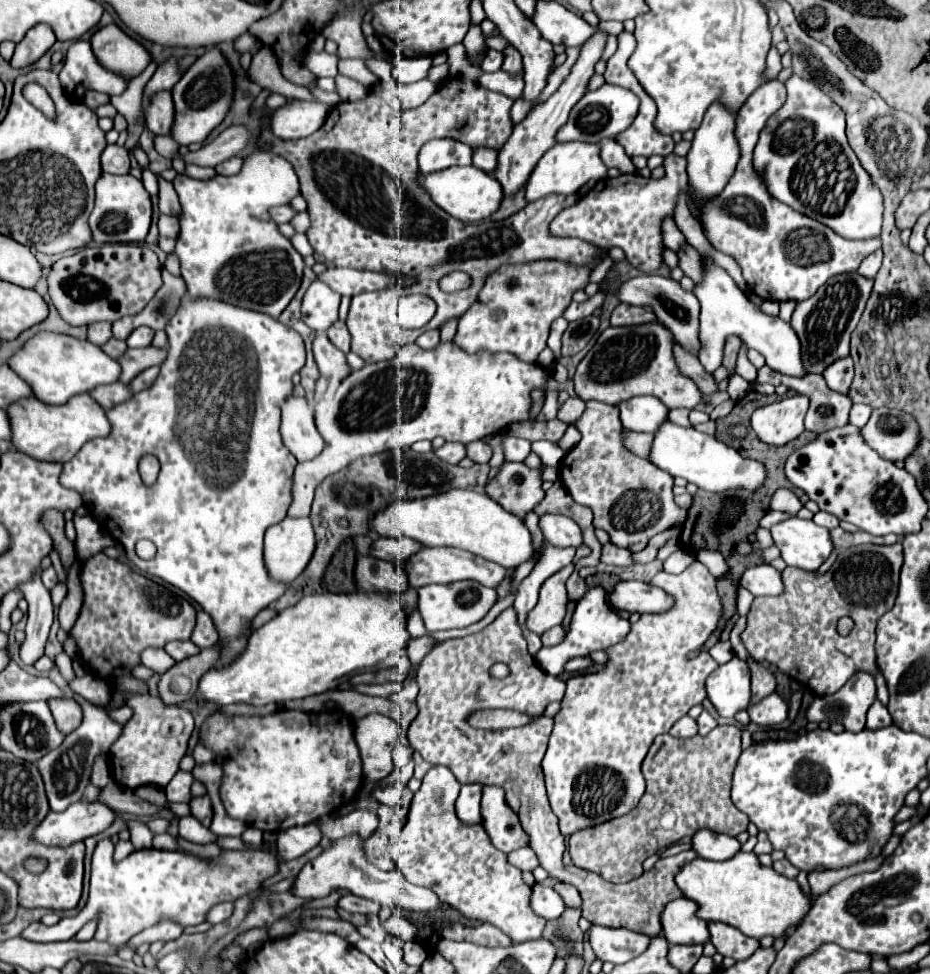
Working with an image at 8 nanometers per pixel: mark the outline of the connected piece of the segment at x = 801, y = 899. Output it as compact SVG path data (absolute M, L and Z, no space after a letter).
M741 851L739 855L735 855L735 859L727 859L727 861L707 861L699 857L687 863L687 867L679 871L675 881L687 899L693 899L695 903L699 903L699 917L703 917L705 921L727 923L739 929L743 935L755 937L755 939L763 939L767 935L771 935L773 939L785 937L787 929L801 925L803 917L811 911L811 895L807 895L795 879L789 879L777 873L773 867L763 867L755 853Z

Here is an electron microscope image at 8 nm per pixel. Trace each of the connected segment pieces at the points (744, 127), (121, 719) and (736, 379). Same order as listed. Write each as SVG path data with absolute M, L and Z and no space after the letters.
M771 47L765 67L765 77L769 79L769 83L763 83L749 95L735 120L735 136L741 149L737 169L725 189L715 195L707 203L707 207L699 207L699 219L705 237L717 251L731 255L737 261L749 289L757 297L769 301L805 301L813 297L817 289L831 277L857 271L861 261L881 247L881 239L875 237L863 241L847 241L823 223L801 215L789 205L771 197L763 187L763 181L755 173L751 159L757 137L767 119L785 103L785 85L781 81L775 81L781 69L781 55L775 47Z
M123 705L123 707L117 707L117 709L111 709L111 711L107 711L107 715L115 721L115 723L119 723L119 725L125 725L129 719L131 719L131 709L127 707L127 705Z
M733 373L731 377L729 377L729 387L727 387L727 391L729 391L729 397L733 399L733 401L737 401L737 399L741 399L747 391L749 391L749 383L741 377L741 375L737 375L737 373Z

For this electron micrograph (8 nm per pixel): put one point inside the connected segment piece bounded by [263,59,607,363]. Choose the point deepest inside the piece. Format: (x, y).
(362, 160)

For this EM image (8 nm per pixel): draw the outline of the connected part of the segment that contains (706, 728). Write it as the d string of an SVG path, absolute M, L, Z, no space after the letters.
M703 711L703 713L697 717L697 725L699 725L699 735L707 735L711 729L717 727L717 721L715 721L707 711Z

